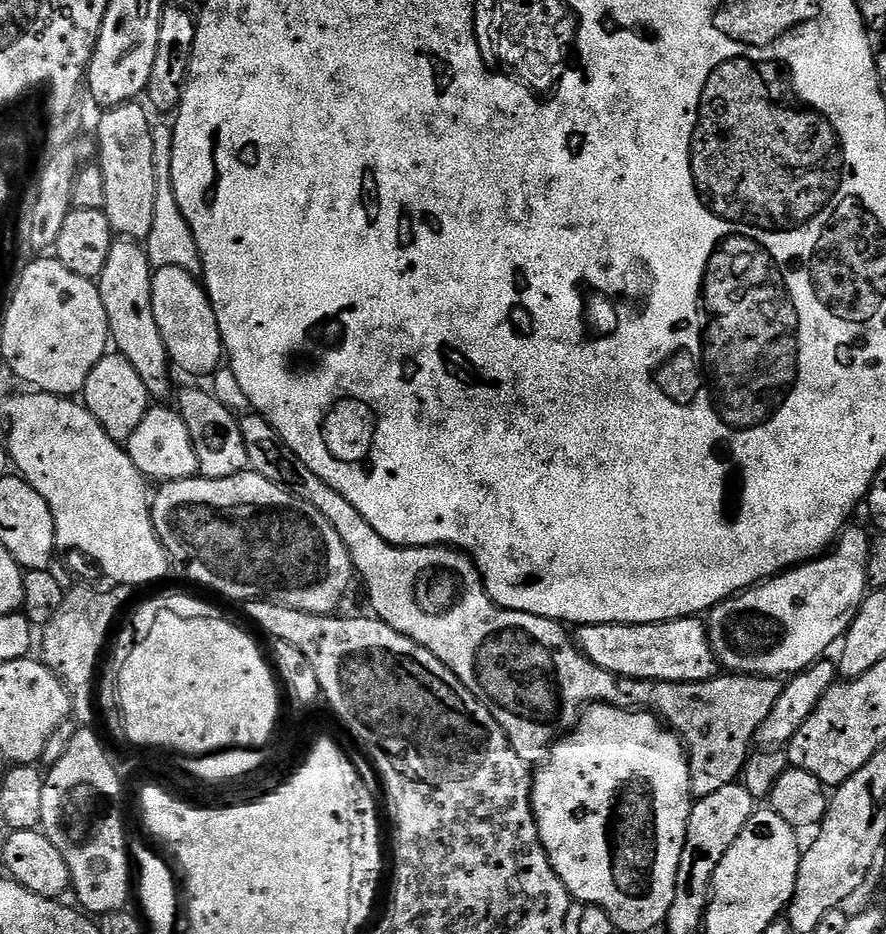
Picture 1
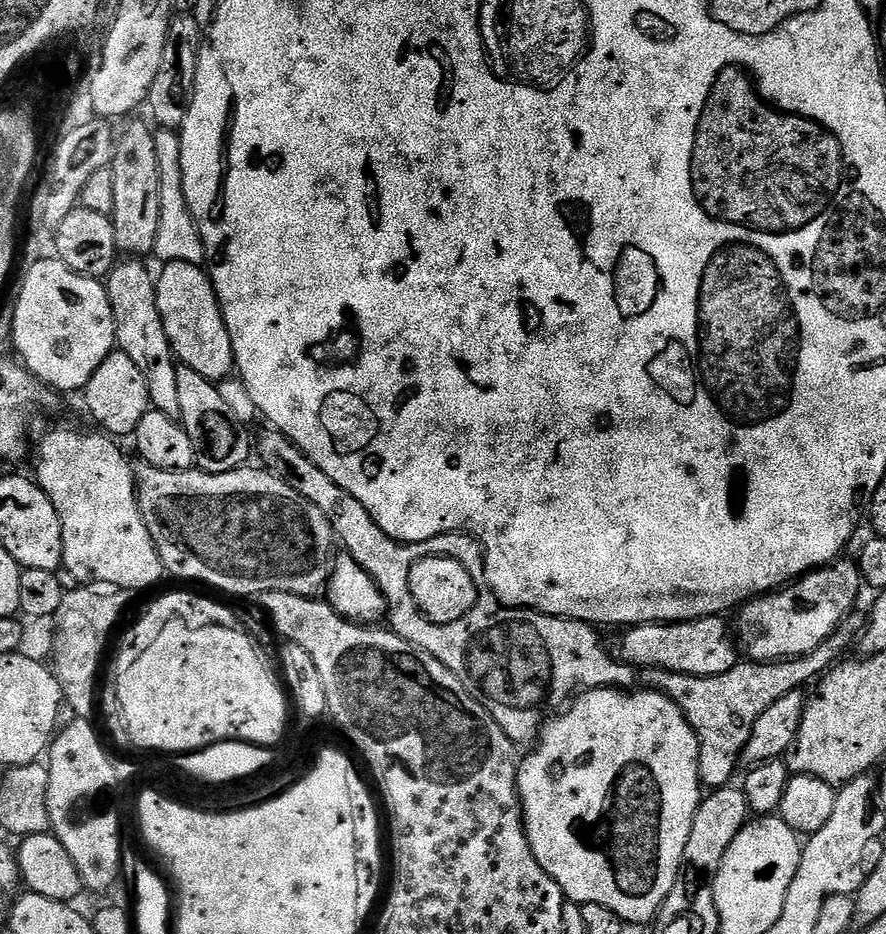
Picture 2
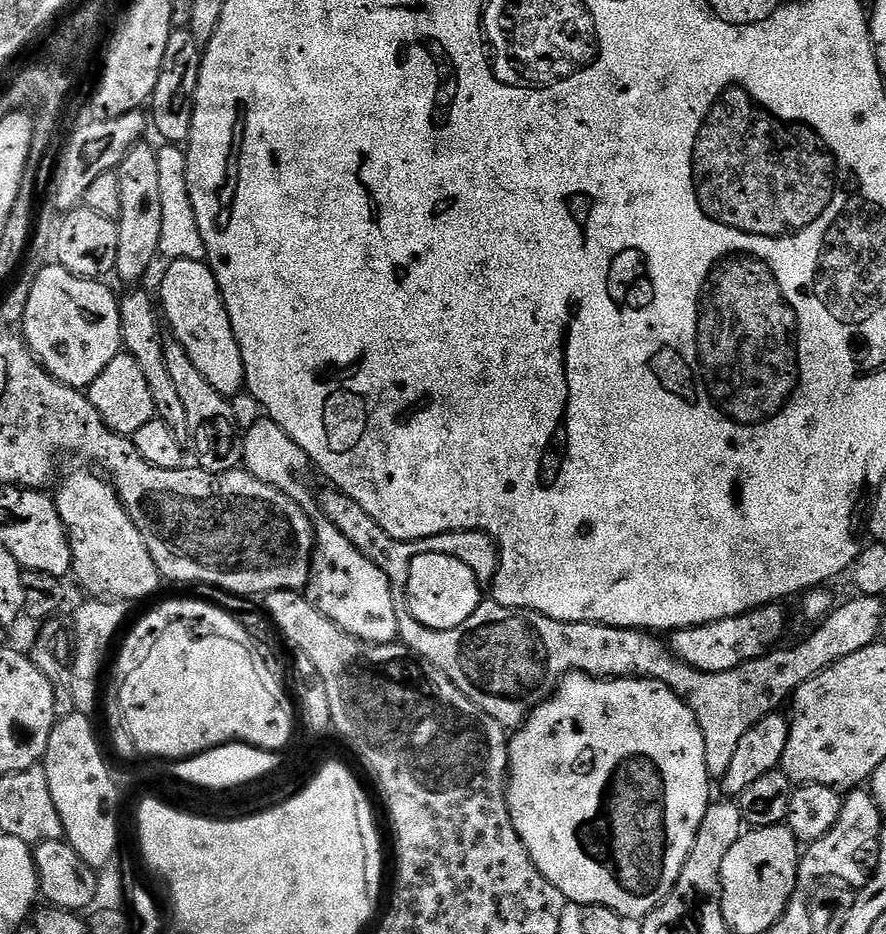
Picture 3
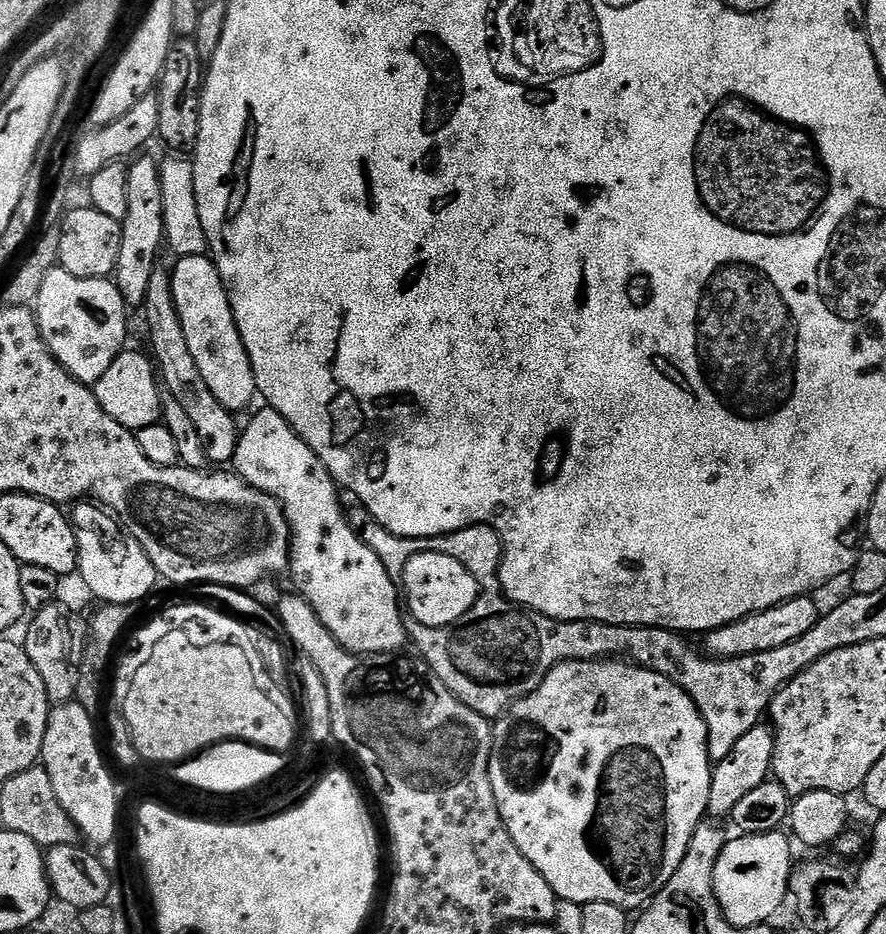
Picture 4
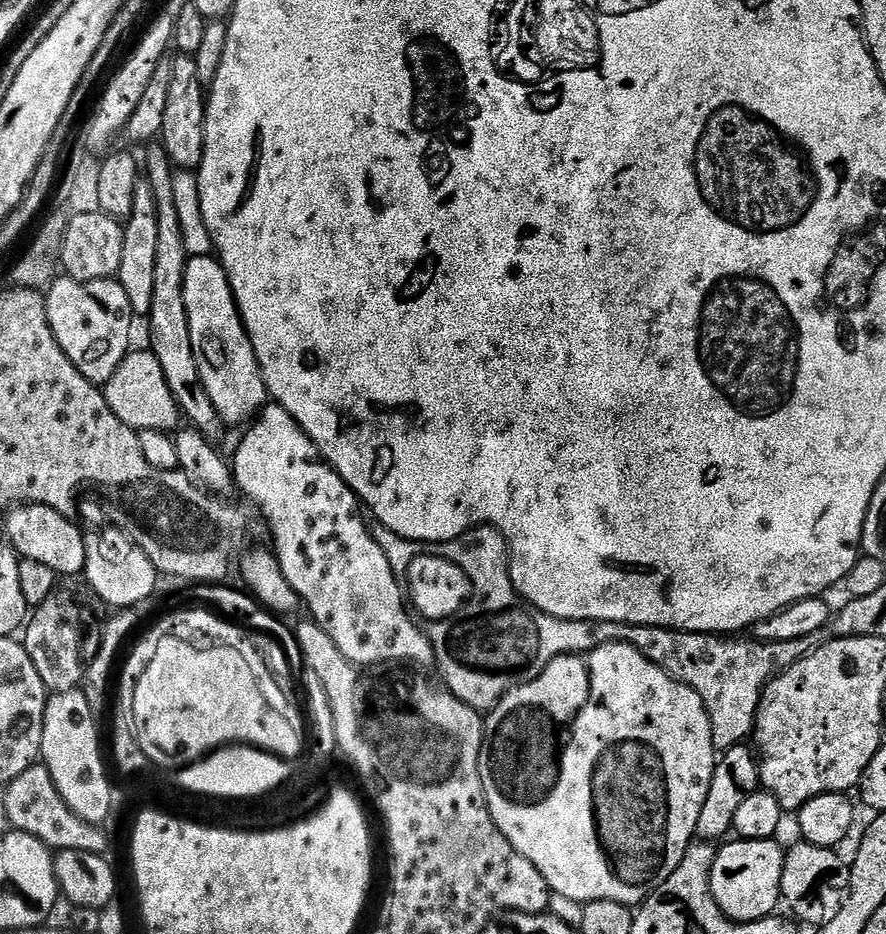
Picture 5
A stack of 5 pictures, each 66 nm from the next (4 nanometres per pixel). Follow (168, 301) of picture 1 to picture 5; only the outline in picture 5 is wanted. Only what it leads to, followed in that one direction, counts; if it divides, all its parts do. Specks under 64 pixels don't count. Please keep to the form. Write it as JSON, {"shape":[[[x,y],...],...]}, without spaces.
{"shape":[[[215,255],[194,256],[189,259],[184,271],[184,298],[186,318],[190,320],[190,342],[194,342],[194,358],[198,362],[198,374],[202,378],[202,386],[206,394],[210,394],[210,402],[214,402],[214,410],[218,410],[220,419],[225,425],[244,423],[247,425],[269,399],[268,388],[264,385],[258,358],[254,354],[254,346],[246,334],[240,311],[236,308],[236,299],[230,290],[226,270]]]}

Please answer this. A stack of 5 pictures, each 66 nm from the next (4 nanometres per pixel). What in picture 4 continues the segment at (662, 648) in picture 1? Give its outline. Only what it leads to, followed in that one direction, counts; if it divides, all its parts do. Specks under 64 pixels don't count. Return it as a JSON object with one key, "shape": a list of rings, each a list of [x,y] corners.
{"shape":[[[812,596],[790,598],[778,606],[770,606],[770,610],[755,612],[738,622],[730,622],[726,626],[716,628],[703,637],[703,651],[717,660],[729,660],[786,646],[786,642],[794,642],[794,638],[802,638],[802,634],[809,632],[810,626],[814,626],[814,622],[820,620],[821,613],[816,612],[814,601]]]}

